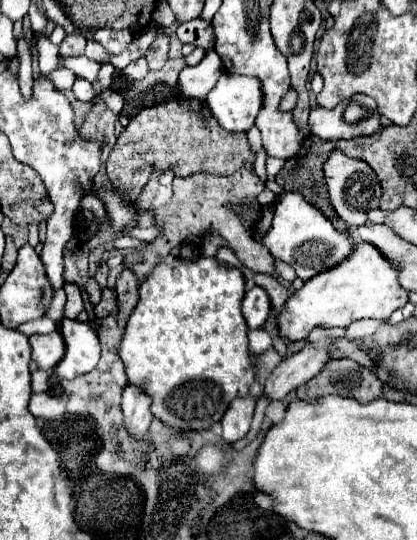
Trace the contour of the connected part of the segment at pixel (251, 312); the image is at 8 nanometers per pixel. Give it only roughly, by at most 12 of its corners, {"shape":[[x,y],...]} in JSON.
{"shape":[[262,287],[246,291],[242,313],[250,329],[270,315],[270,299]]}

